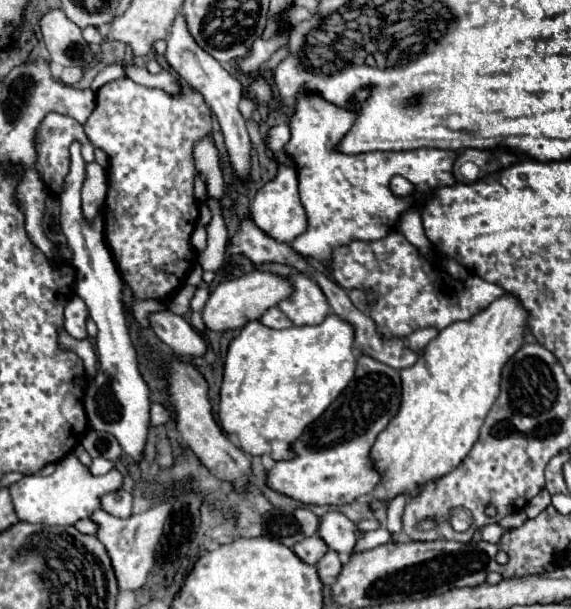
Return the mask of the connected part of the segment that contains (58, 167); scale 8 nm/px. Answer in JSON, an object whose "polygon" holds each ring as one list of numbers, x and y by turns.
{"polygon":[[50,113,38,129,38,163,36,169,52,193,60,193,70,165,70,145,80,139,88,145,84,129,72,117]]}

